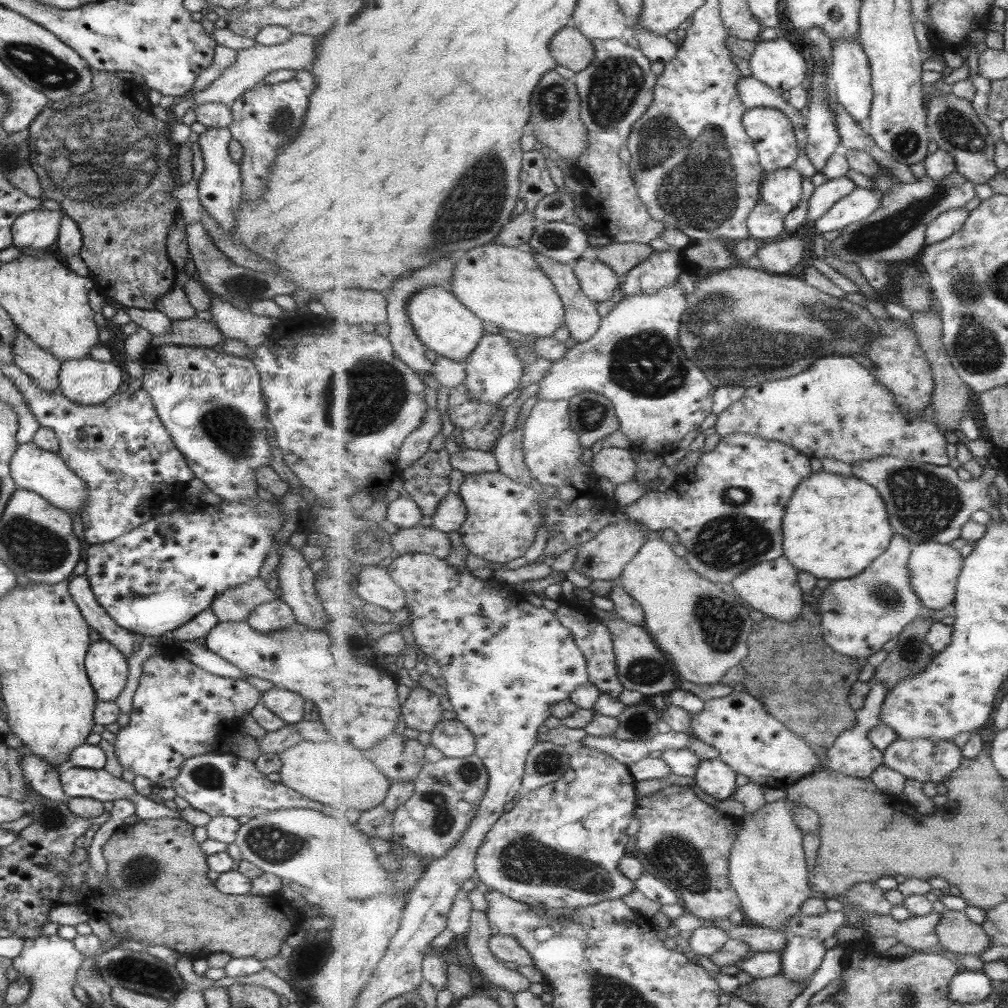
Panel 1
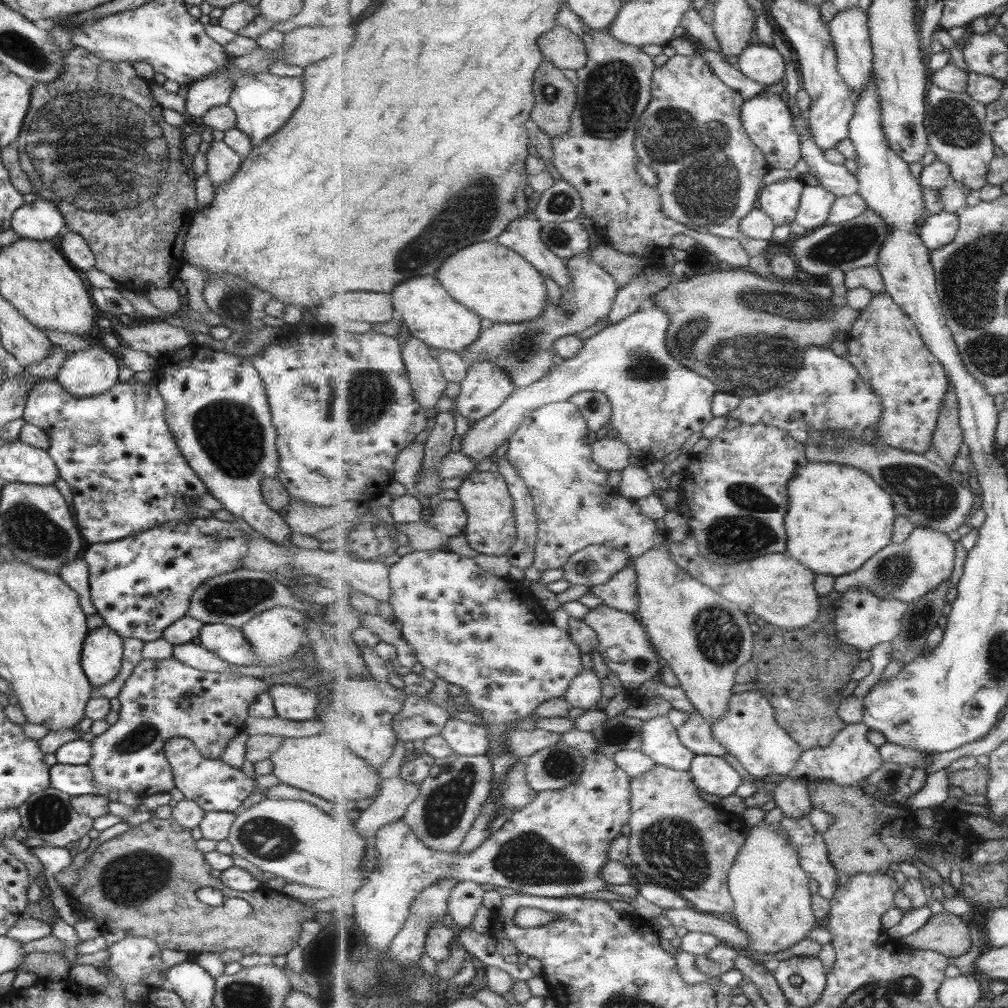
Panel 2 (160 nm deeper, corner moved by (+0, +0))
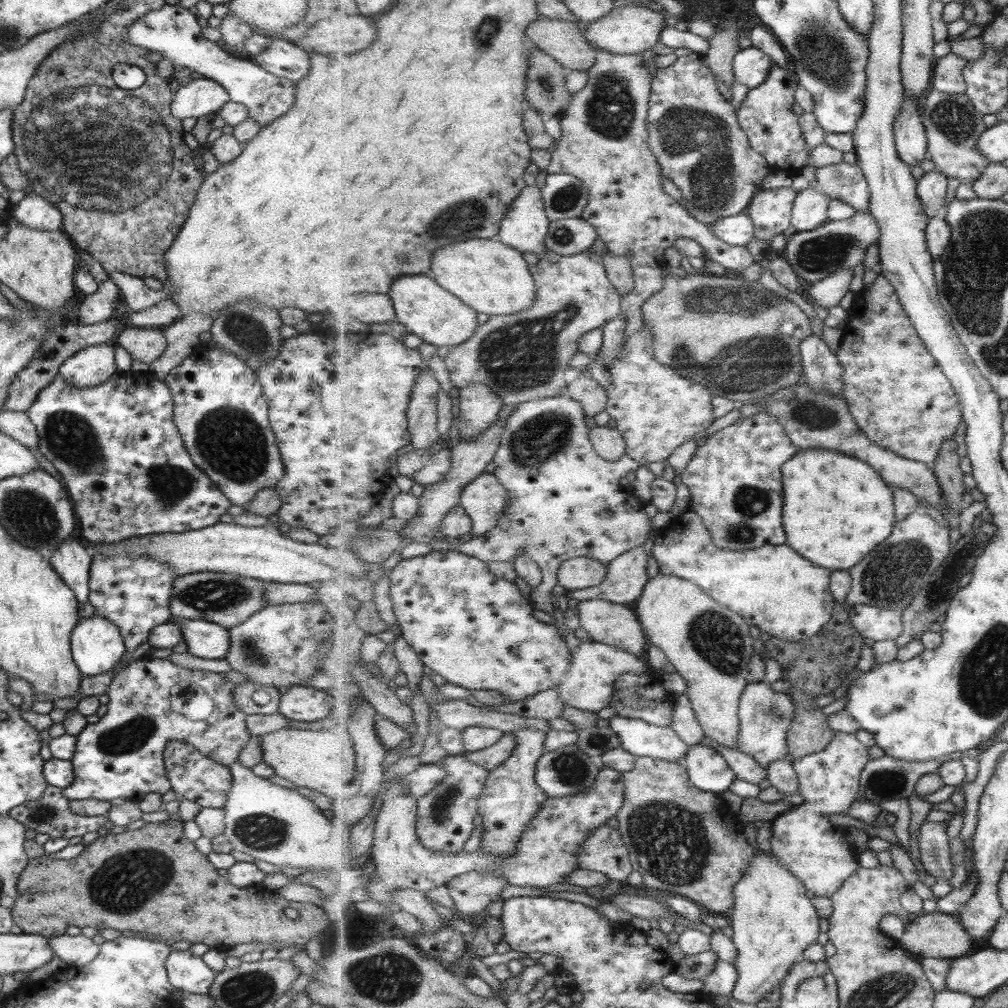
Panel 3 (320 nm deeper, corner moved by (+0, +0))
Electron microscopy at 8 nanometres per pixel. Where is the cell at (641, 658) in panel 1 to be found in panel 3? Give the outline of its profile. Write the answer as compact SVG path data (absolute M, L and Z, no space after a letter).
M594 598L579 602L578 611L580 612L581 628L589 634L592 640L624 648L639 658L646 658L649 642L634 607L607 599Z

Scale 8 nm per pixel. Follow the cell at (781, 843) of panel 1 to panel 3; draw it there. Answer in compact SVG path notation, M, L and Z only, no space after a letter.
M759 851L754 855L754 862L744 873L742 880L735 885L735 904L731 914L732 939L739 949L737 964L739 980L731 995L740 1003L758 1006L764 996L781 988L781 983L802 961L803 952L817 942L819 938L819 918L813 902L807 896L808 888L771 851L771 855Z

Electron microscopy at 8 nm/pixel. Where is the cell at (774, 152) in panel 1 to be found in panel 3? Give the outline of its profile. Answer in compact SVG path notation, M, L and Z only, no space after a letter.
M774 65L768 80L749 91L747 98L739 104L738 121L750 139L751 147L765 157L773 168L797 172L811 164L812 157L807 140L799 124L799 115L793 112L795 93L800 87L797 76L789 76L787 70Z

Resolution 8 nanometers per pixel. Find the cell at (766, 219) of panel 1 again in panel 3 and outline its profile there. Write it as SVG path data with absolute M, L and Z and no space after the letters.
M747 211L719 219L711 227L721 240L729 244L747 246L756 238L755 223L750 219Z

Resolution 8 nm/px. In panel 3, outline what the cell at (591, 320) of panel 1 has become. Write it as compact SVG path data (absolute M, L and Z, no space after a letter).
M527 185L502 220L497 240L523 253L532 252L539 258L547 250L546 238L551 221L545 212L541 188Z

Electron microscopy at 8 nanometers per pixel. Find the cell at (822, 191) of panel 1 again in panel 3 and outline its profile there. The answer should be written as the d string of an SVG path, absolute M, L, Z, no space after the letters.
M818 188L803 189L797 195L792 214L792 226L798 231L810 231L825 225L832 198Z

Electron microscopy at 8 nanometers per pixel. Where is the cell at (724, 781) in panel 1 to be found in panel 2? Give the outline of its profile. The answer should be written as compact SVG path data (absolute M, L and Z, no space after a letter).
M696 755L689 772L699 789L720 798L735 794L743 783L741 774L720 756Z

